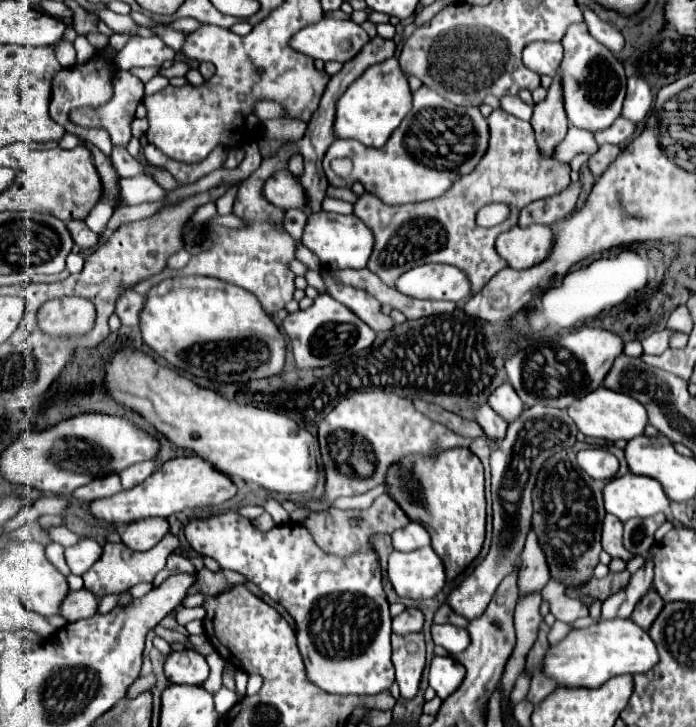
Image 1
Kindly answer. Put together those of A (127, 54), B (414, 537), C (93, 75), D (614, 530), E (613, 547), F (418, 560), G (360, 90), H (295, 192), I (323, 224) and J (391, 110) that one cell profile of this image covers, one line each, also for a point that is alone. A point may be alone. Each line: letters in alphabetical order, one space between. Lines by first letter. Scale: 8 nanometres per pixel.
A
B
C
D E
F
G J
H
I

